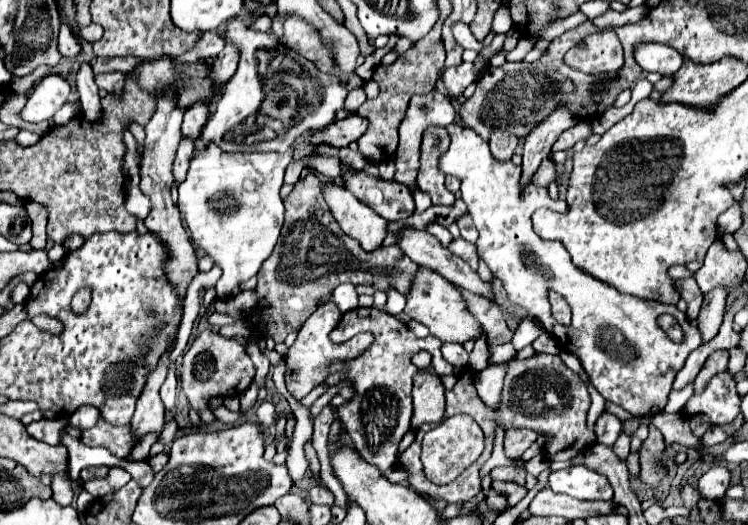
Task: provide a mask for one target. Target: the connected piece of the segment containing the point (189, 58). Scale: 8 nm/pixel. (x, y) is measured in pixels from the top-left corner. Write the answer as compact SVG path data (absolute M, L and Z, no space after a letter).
M203 32L203 38L197 42L197 46L193 50L189 50L185 56L177 58L181 62L197 62L197 60L211 60L213 56L217 56L221 52L221 48L225 46L225 40L221 34L217 32Z

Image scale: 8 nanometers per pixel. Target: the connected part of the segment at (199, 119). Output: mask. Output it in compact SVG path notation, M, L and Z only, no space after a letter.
M197 102L189 108L189 112L185 112L185 118L183 118L183 126L181 126L181 134L183 136L189 136L191 140L195 140L201 132L201 128L205 126L209 118L209 108L207 104L203 102Z

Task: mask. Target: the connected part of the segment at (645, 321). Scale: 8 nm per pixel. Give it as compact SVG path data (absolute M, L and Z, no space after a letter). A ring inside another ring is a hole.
M453 122L447 126L447 132L451 138L451 144L449 144L447 152L439 156L439 170L447 176L457 176L461 180L463 202L467 204L467 210L479 230L479 240L477 240L479 258L489 266L493 276L503 282L503 286L509 294L509 300L513 304L521 306L529 316L537 318L547 332L549 332L549 322L551 322L551 334L555 336L559 348L575 354L581 360L581 366L591 376L593 386L605 400L619 404L623 410L627 410L629 414L639 416L639 418L649 416L649 414L659 414L667 406L667 396L671 392L675 374L683 368L687 356L701 344L699 330L693 328L687 322L687 316L683 312L679 312L673 304L661 304L657 300L641 300L637 296L621 294L611 284L605 284L605 282L597 280L595 276L581 272L581 268L577 268L571 262L571 256L569 256L569 252L565 252L565 246L561 242L543 240L541 236L537 236L533 232L533 224L531 224L531 214L537 208L549 206L555 212L567 212L567 204L563 200L551 200L545 188L539 188L533 184L529 184L521 194L521 190L519 190L521 168L515 166L513 162L505 162L505 164L497 162L489 150L489 144L485 140L481 140L481 136L475 134L471 128ZM549 292L561 294L567 300L567 304L571 306L573 320L569 326L561 326L557 322L553 324ZM663 312L673 314L677 318L679 326L685 332L681 342L669 340L667 334L657 326L655 318Z

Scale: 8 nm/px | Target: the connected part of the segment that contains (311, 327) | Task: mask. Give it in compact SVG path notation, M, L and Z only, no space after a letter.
M333 302L323 304L317 312L313 312L313 316L309 316L309 320L303 324L295 344L289 348L285 382L287 382L287 390L293 398L301 400L303 396L307 396L311 392L311 388L321 384L327 378L327 370L325 370L327 364L331 364L333 360L345 360L351 356L349 344L333 344L329 340L329 332L337 326L337 320L339 320L339 308Z

